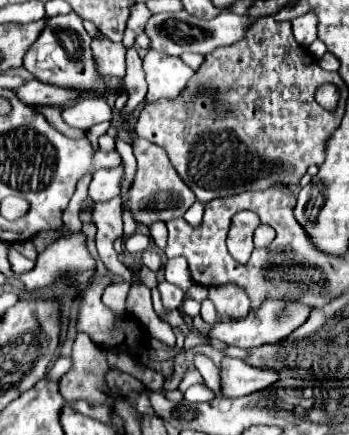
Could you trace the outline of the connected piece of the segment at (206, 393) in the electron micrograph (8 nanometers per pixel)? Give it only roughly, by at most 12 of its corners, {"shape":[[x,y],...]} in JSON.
{"shape":[[196,384],[187,389],[184,399],[201,403],[214,398],[205,385]]}

